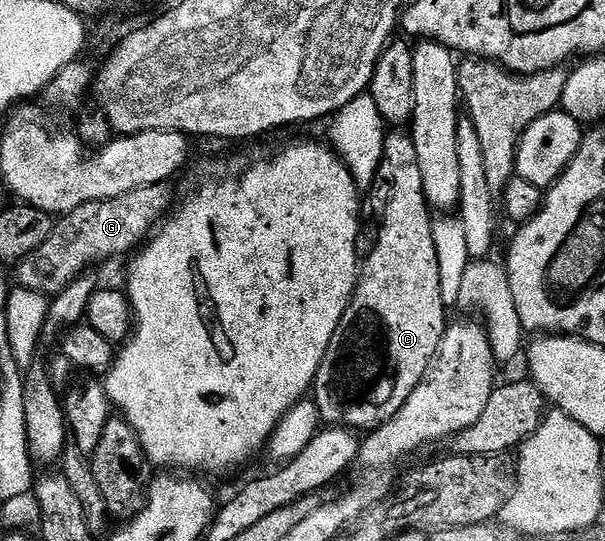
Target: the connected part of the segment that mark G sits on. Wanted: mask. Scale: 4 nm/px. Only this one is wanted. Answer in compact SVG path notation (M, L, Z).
M168 183L143 186L139 190L119 194L119 198L92 200L64 213L54 223L51 238L16 265L16 287L54 298L86 270L97 266L95 264L100 260L109 260L112 256L128 257L134 250L140 249L154 229L170 215L175 199L169 187Z

